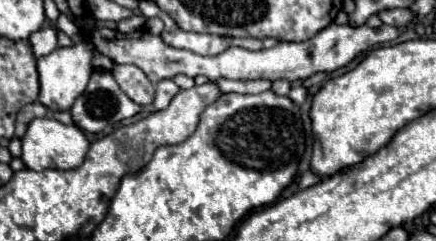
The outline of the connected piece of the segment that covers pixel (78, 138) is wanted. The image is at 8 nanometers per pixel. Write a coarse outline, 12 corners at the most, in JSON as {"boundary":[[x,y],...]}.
{"boundary":[[33,119],[23,163],[33,171],[75,169],[89,141],[77,125]]}

